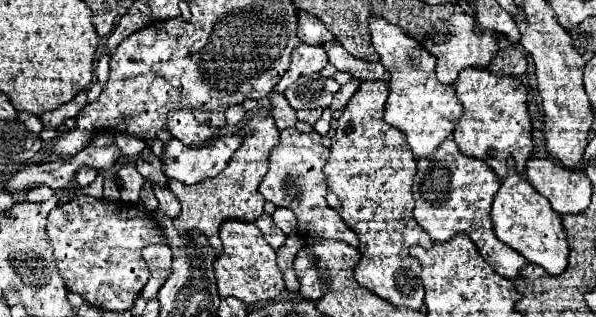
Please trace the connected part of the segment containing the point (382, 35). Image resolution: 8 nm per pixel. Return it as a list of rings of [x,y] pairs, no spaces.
[[[373,16],[369,20],[371,42],[389,70],[389,98],[385,106],[385,120],[405,132],[407,144],[417,158],[429,156],[445,138],[453,134],[463,106],[455,94],[455,86],[445,86],[435,78],[435,56],[429,54],[421,42],[411,38],[403,28]]]

